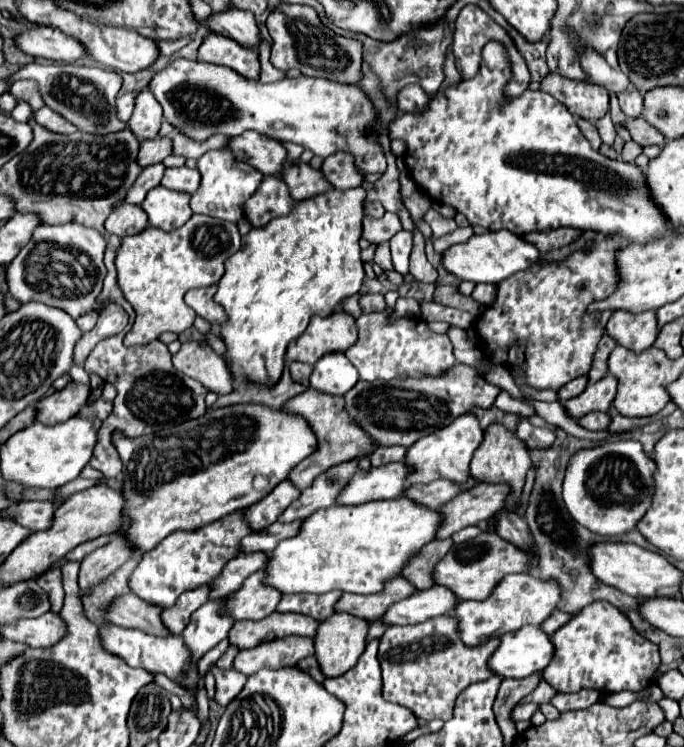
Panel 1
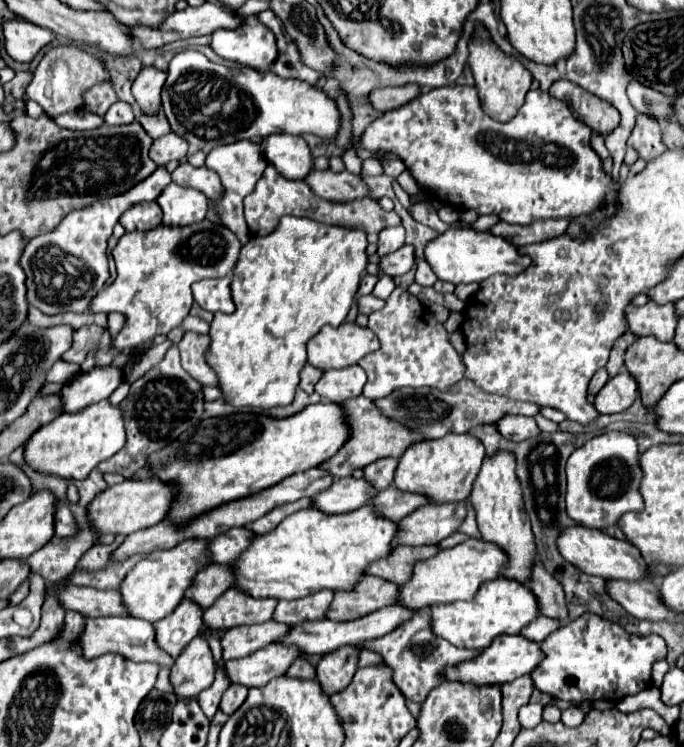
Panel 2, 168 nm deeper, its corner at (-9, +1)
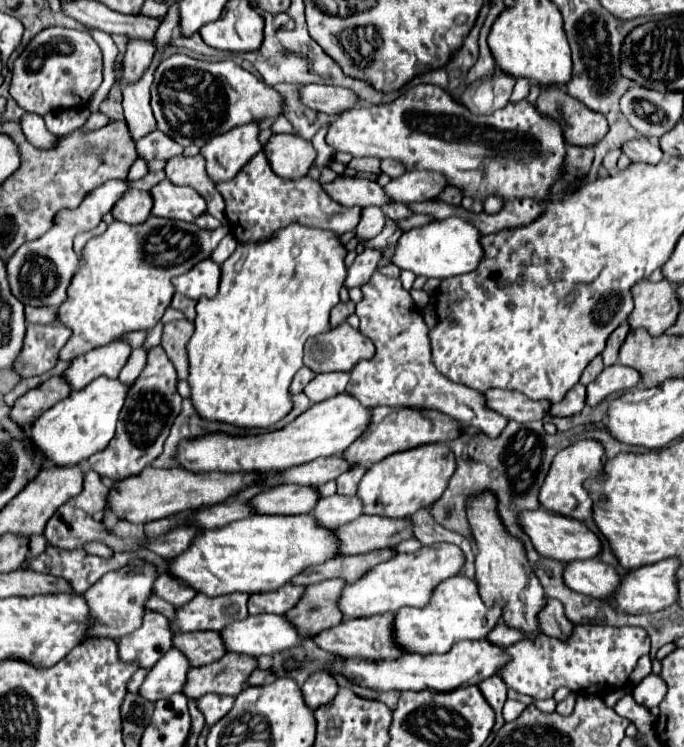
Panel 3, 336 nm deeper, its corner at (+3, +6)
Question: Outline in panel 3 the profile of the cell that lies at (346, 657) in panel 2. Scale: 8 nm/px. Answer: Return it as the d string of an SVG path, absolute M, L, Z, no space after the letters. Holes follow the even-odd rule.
M316 671L314 675L310 675L306 679L306 683L302 685L302 697L304 703L314 711L326 703L330 703L338 693L338 685L336 679L324 671Z

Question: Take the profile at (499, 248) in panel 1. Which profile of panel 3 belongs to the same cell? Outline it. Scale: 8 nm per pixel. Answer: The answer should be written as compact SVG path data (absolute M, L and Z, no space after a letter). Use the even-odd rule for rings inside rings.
M448 217L444 221L432 221L422 227L404 231L396 243L392 263L398 265L400 269L412 271L414 275L446 279L446 277L474 271L482 257L484 253L480 247L480 233L476 231L476 227L472 227L472 223L464 219Z

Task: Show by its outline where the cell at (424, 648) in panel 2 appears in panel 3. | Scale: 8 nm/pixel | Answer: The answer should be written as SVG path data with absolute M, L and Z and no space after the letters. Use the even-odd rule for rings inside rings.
M380 613L374 617L360 617L360 619L342 619L336 627L322 631L316 635L314 643L338 657L364 657L364 659L396 659L404 651L400 651L392 639L392 619L394 613Z

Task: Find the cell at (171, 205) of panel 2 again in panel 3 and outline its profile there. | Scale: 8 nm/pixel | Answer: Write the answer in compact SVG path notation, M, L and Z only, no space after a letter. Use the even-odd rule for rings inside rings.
M168 179L160 181L152 187L154 207L152 215L166 217L166 219L180 219L180 221L196 221L200 215L206 213L206 201L198 191L192 187L178 187Z

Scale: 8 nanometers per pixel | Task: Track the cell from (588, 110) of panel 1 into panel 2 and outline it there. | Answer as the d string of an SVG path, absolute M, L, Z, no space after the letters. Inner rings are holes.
M556 80L548 92L554 98L564 100L572 108L572 112L594 132L608 134L620 124L620 114L616 108L612 108L612 104L600 100L598 96L592 96L590 92L584 92L584 88L572 84L570 80Z

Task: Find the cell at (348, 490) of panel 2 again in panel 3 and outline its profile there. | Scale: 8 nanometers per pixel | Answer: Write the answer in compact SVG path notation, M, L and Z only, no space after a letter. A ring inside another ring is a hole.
M282 483L254 495L248 505L256 515L298 515L310 513L318 499L314 487Z

